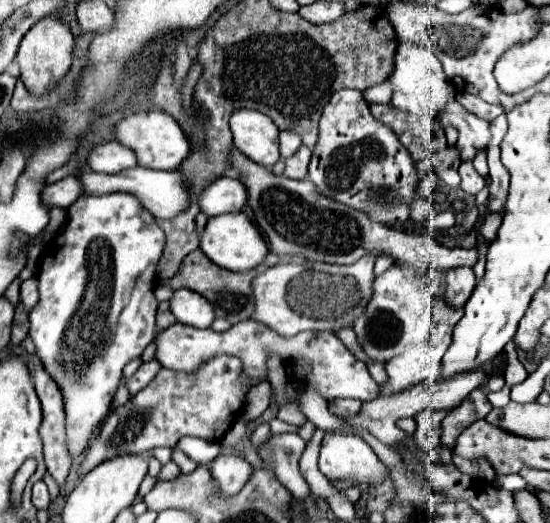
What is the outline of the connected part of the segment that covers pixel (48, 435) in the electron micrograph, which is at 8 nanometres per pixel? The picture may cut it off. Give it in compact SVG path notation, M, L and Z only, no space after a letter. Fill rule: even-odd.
M40 367L34 373L34 387L38 399L42 403L42 443L44 443L44 459L48 473L54 477L58 485L62 485L70 471L70 457L66 451L66 433L64 433L64 407L58 385L50 379L50 375Z

